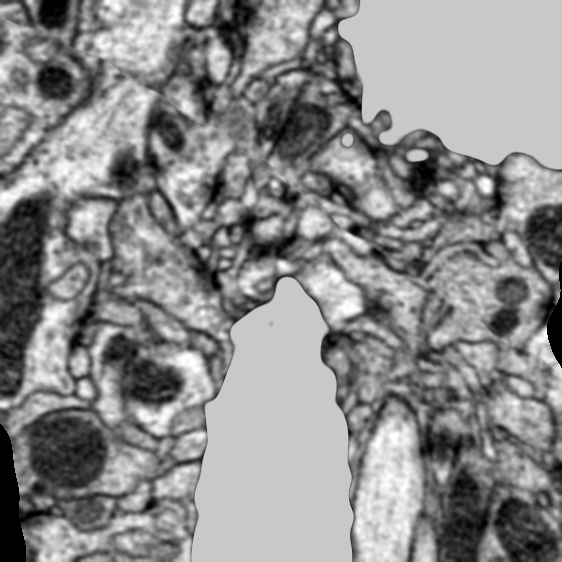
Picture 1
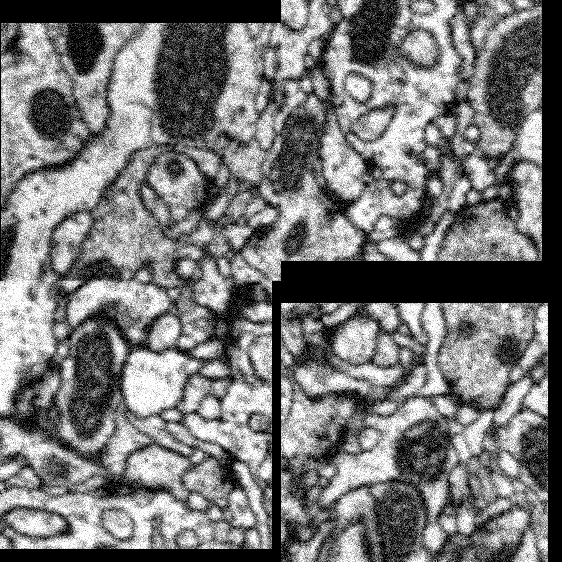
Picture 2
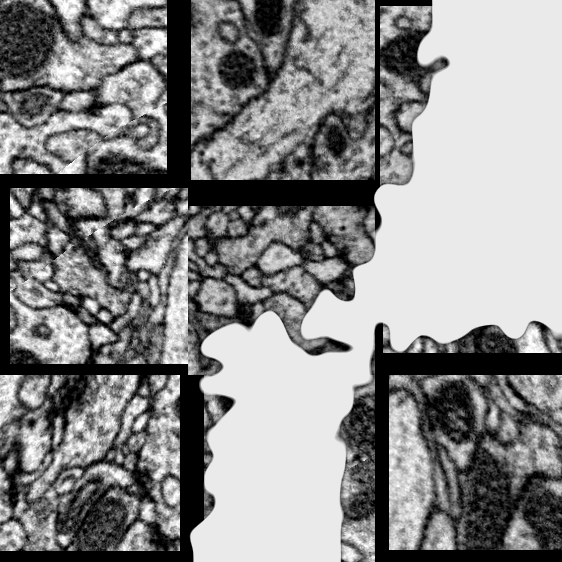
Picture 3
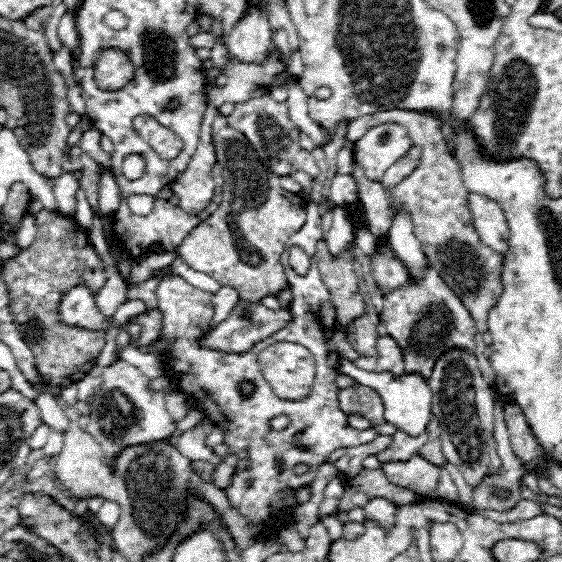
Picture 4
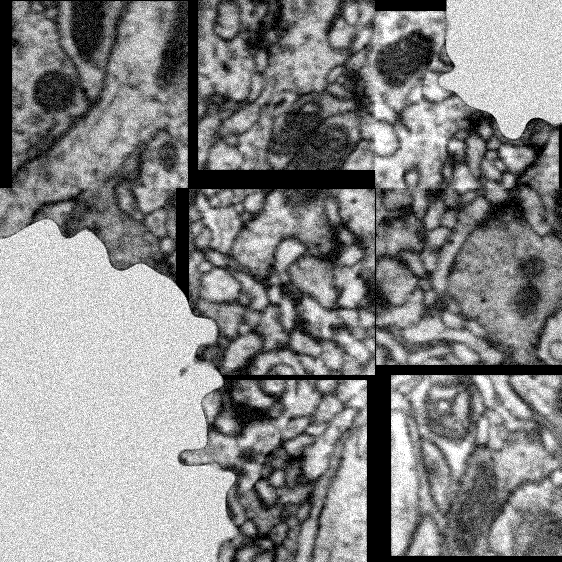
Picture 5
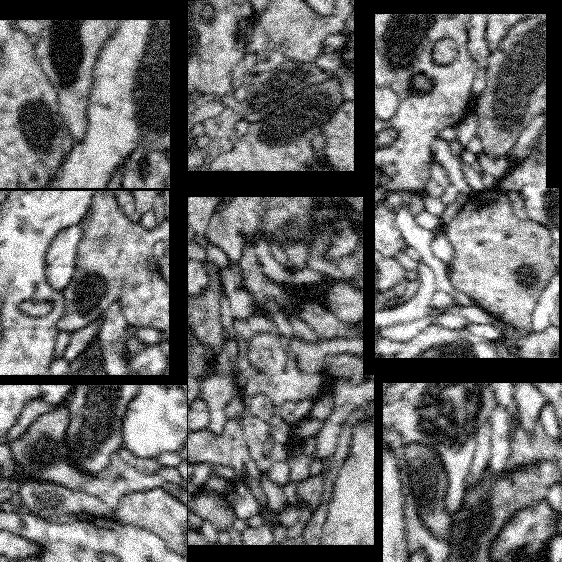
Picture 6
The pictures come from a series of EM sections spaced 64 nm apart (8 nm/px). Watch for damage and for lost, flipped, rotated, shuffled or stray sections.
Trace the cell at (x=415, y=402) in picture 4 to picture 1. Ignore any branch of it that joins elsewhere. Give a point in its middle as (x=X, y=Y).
(x=169, y=380)

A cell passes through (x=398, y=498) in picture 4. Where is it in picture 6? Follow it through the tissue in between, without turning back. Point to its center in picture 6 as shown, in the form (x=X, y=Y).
(x=219, y=504)

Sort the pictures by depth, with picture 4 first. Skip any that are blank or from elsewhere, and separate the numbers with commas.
4, 2, 6, 5, 3, 1

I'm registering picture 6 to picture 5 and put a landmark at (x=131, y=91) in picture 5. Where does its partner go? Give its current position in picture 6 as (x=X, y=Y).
(x=111, y=109)

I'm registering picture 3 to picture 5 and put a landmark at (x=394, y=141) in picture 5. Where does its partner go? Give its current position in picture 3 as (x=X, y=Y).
(x=390, y=140)

